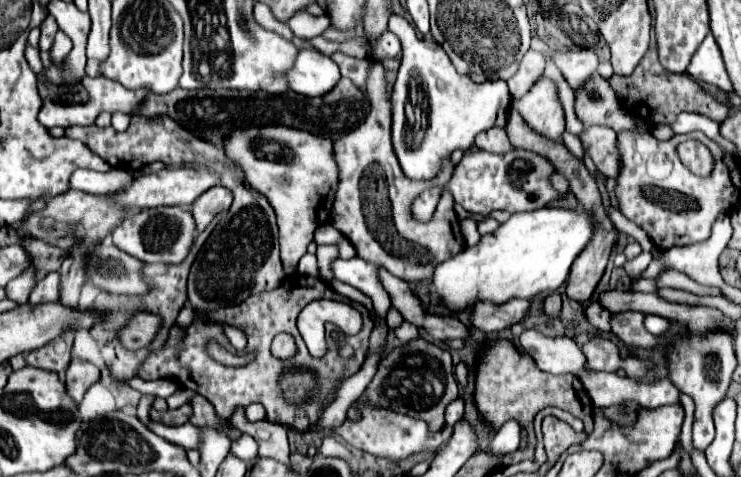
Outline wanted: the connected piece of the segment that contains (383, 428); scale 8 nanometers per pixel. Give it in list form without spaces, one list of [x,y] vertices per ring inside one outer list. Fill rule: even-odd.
[[[360,404],[360,413],[360,420],[346,420],[336,432],[350,446],[356,446],[360,450],[366,450],[378,456],[388,456],[390,460],[402,460],[416,452],[436,452],[453,434],[453,429],[449,425],[445,425],[436,434],[430,434],[428,426],[422,420],[394,412],[390,408],[376,408],[369,404]],[[376,420],[378,424],[374,424]]]

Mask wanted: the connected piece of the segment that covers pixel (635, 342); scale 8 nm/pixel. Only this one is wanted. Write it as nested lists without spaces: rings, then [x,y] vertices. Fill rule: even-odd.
[[[634,310],[616,312],[614,316],[610,316],[612,334],[618,336],[628,346],[640,346],[646,350],[662,348],[662,340],[654,338],[650,332],[646,332],[642,326],[642,320],[644,320],[642,312],[634,312]]]

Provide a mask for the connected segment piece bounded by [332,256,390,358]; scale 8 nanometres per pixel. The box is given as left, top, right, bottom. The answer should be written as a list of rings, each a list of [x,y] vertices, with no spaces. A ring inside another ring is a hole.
[[[354,256],[350,260],[340,260],[340,258],[334,260],[332,270],[334,270],[336,280],[342,280],[342,282],[358,288],[362,294],[366,294],[372,300],[376,326],[370,334],[370,346],[366,350],[366,358],[368,358],[370,354],[374,354],[382,348],[382,344],[386,340],[386,334],[388,334],[386,312],[390,308],[390,296],[378,280],[378,266]]]

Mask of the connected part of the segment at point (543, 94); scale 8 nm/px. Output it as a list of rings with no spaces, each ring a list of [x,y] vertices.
[[[540,78],[536,86],[512,102],[512,108],[520,112],[524,122],[550,140],[560,140],[564,134],[564,110],[558,100],[556,86],[548,78]]]

